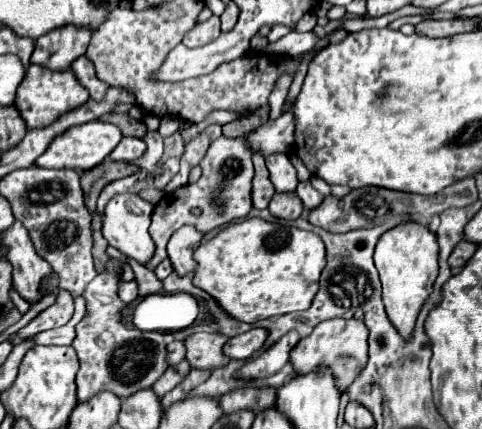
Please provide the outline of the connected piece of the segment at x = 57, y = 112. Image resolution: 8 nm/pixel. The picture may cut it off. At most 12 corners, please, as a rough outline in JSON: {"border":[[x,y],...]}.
{"border":[[30,65],[16,93],[28,129],[90,97],[72,69]]}

